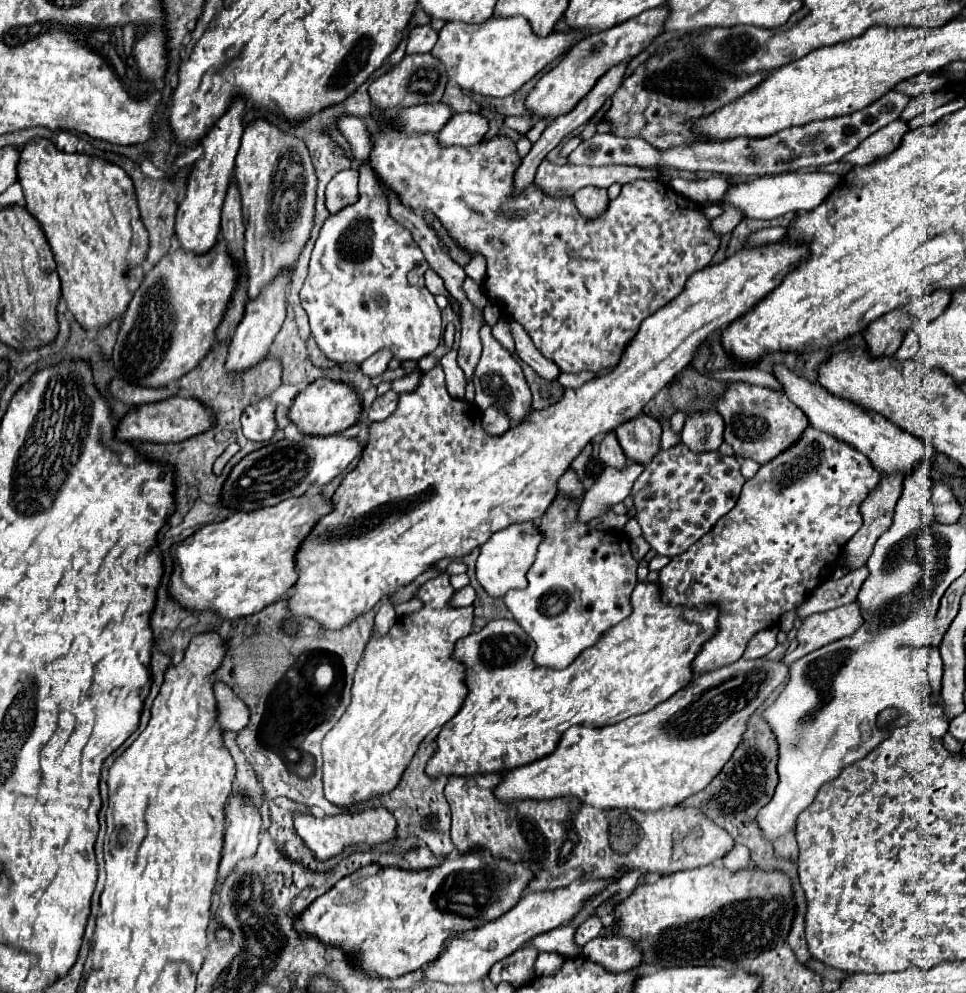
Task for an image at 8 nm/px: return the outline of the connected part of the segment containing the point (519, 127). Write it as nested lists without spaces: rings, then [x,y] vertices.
[[[520,115],[520,117],[506,117],[504,119],[504,125],[508,125],[510,129],[516,129],[516,131],[520,131],[520,133],[526,133],[532,125],[534,125],[534,121],[526,115]]]

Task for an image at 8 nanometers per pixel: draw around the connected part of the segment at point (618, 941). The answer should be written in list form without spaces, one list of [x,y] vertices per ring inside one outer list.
[[[604,935],[588,941],[584,945],[584,957],[614,973],[630,971],[640,963],[640,953],[636,951],[636,945],[632,945],[632,939],[616,935]]]

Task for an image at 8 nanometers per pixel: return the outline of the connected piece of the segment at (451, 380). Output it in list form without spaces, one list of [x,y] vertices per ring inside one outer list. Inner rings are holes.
[[[452,349],[450,353],[446,353],[442,359],[440,359],[442,367],[444,367],[444,373],[446,373],[446,387],[448,387],[448,393],[456,399],[464,399],[464,389],[466,389],[466,377],[464,377],[464,371],[458,367],[456,363],[456,351]]]

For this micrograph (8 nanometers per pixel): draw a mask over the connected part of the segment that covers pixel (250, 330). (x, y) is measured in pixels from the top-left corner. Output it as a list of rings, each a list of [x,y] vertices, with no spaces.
[[[286,273],[278,275],[276,281],[272,281],[272,285],[264,287],[260,297],[254,301],[246,303],[246,313],[244,319],[240,321],[240,325],[236,327],[232,341],[228,345],[228,357],[226,357],[226,373],[244,373],[248,369],[252,369],[254,365],[260,363],[260,359],[264,359],[270,351],[270,345],[274,341],[274,337],[278,335],[282,321],[286,317],[286,289],[288,289],[290,277]]]

